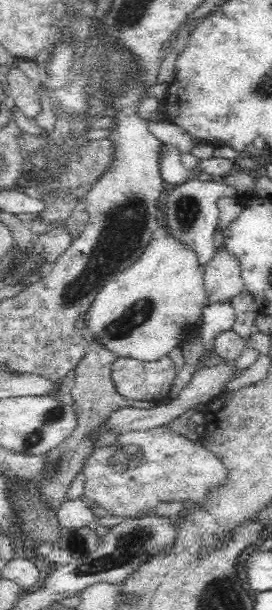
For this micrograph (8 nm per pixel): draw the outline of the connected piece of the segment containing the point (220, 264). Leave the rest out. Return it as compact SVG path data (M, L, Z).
M225 248L217 249L212 261L206 265L203 275L205 303L208 306L226 303L244 289L237 261Z

